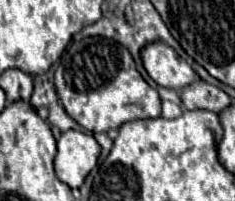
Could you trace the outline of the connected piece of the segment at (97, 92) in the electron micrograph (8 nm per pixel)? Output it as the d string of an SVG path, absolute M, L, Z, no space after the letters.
M90 36L72 42L60 58L54 84L68 116L88 132L108 132L136 118L160 116L158 92L138 74L130 52L112 40L96 40L96 36Z

